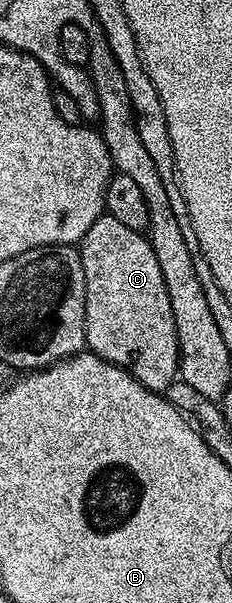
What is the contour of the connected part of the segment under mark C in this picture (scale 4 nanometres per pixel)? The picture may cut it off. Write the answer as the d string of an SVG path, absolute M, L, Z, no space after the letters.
M109 216L97 218L92 228L88 228L88 232L82 237L80 265L84 268L84 284L86 285L86 346L89 353L124 368L136 380L140 380L140 384L144 384L150 390L166 391L179 377L178 337L176 336L176 320L172 320L172 304L168 304L168 288L164 288L164 275L160 273L160 263L156 260L156 252L152 248L149 237L141 230L133 230L120 224L120 220L115 218Z

